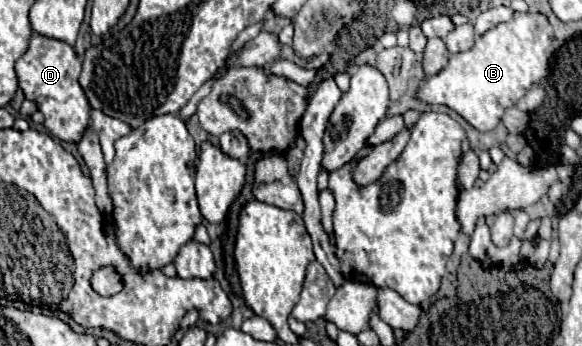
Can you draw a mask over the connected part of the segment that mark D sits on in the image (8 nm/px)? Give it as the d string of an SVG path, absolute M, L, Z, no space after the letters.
M36 33L30 39L26 55L22 55L22 59L18 59L16 63L18 83L26 99L34 101L38 109L44 113L44 127L50 131L50 135L66 143L78 143L90 125L90 103L78 83L80 71L82 65L68 43Z

